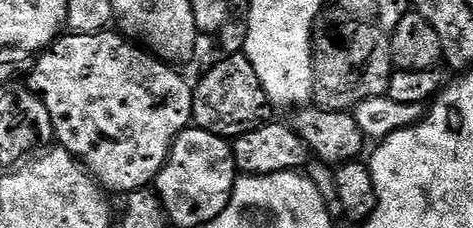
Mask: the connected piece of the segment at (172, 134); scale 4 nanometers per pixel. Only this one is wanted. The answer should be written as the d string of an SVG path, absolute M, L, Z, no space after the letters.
M67 32L56 38L30 67L29 89L49 108L55 142L69 151L104 191L126 196L154 183L177 136L192 125L193 86L175 71L178 69L174 65L161 61L122 33L111 33Z

